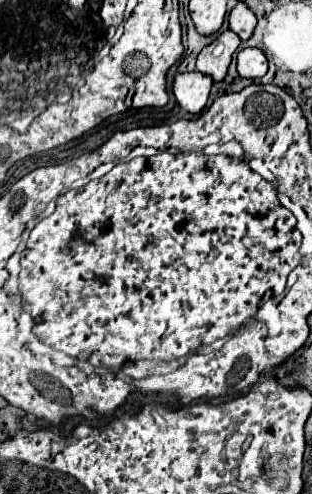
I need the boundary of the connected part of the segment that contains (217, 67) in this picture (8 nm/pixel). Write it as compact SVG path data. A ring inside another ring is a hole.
M226 30L224 34L218 36L218 40L214 40L198 54L196 70L210 76L214 82L222 82L228 74L228 66L238 46L240 46L240 38L232 30Z

